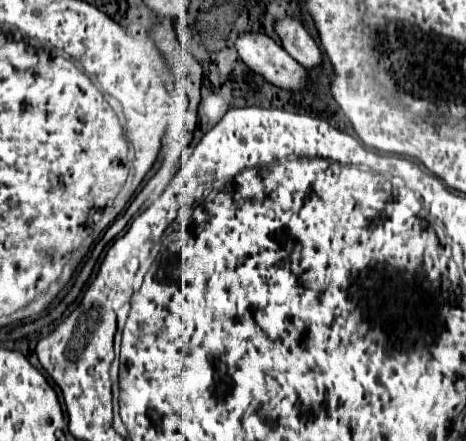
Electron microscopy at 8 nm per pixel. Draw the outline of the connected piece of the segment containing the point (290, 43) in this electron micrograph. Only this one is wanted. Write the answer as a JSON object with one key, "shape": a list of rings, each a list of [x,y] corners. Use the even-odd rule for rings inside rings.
{"shape":[[[285,19],[275,25],[277,35],[281,37],[283,49],[299,61],[307,69],[315,69],[323,65],[323,53],[313,41],[313,37],[303,29],[303,25],[295,19]]]}

